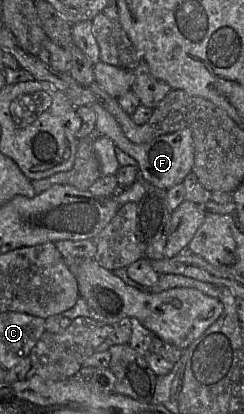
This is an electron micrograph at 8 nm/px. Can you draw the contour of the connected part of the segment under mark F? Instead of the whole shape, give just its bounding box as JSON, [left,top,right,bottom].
[90,102,194,189]

